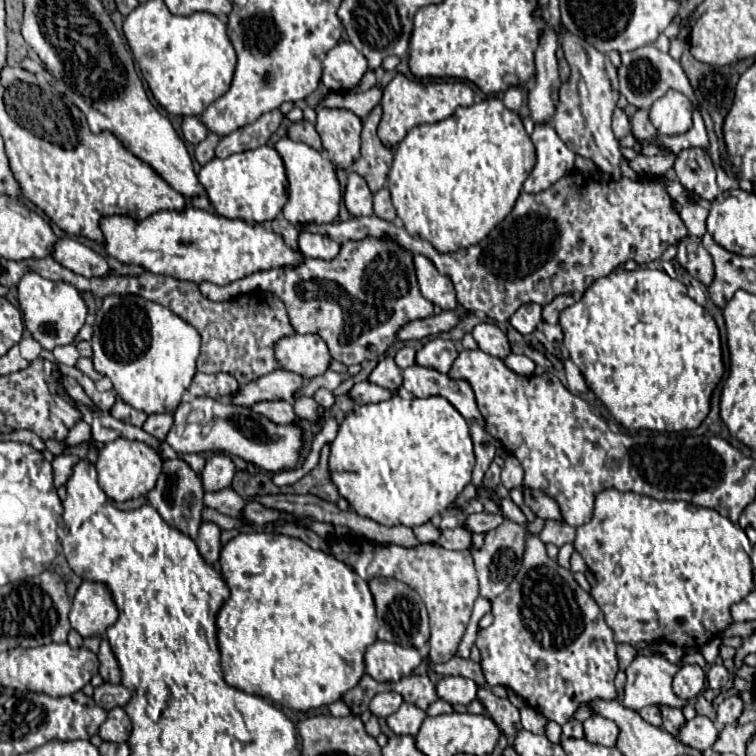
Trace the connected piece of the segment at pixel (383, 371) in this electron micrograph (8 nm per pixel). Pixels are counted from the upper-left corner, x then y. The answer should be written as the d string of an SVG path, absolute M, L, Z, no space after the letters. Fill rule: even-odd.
M381 357L377 367L371 371L369 381L379 387L385 387L389 391L397 391L403 383L403 377L401 377L401 369L395 365L393 357Z

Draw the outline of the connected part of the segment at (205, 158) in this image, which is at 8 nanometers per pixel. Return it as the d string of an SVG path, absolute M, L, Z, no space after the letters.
M209 133L197 147L195 147L195 159L205 165L215 157L215 147L219 143L219 137L215 133Z

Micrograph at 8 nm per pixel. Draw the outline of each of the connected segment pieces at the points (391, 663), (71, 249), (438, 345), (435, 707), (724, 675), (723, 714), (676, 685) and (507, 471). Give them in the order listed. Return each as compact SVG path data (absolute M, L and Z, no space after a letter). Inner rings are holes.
M375 641L365 651L365 673L375 681L399 681L419 667L421 655L415 647Z
M69 237L59 239L53 249L53 259L83 277L103 277L105 273L109 273L107 259L103 255Z
M433 339L429 341L421 351L415 355L415 363L421 367L431 367L441 373L447 373L457 359L457 347L451 341L445 339Z
M437 699L435 703L431 703L429 707L427 707L427 715L429 717L435 717L435 715L443 715L443 713L451 713L453 711L453 707L447 703L447 701L443 701L443 699Z
M713 663L707 671L707 683L711 689L721 689L729 677L731 677L731 673L721 663Z
M739 695L727 697L719 707L717 707L717 723L721 725L729 725L735 719L739 719L739 715L743 713L743 701Z
M685 665L673 677L673 691L681 699L693 699L703 691L705 671L699 665Z
M509 455L505 459L505 467L501 471L501 483L505 485L507 491L523 485L523 467L515 455Z

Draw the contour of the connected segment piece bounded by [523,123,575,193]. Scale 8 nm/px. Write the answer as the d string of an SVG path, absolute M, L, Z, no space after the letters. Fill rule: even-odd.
M537 123L535 131L531 133L531 141L537 149L537 163L527 177L523 191L541 193L543 189L549 189L557 179L573 171L575 153L567 149L567 145L559 139L559 135L549 123Z

